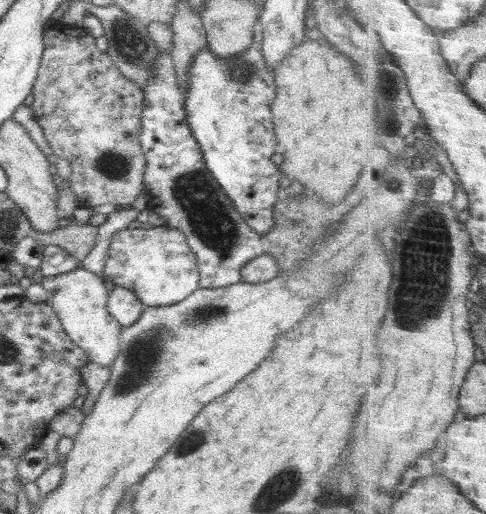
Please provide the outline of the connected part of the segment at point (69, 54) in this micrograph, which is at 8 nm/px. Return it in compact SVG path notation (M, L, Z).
M59 26L59 28L49 31L47 37L43 34L43 41L45 42L46 48L43 49L37 80L32 89L33 104L31 107L33 109L34 119L43 129L43 134L49 143L51 150L53 150L53 154L58 156L58 158L65 158L65 160L69 161L72 175L68 181L70 182L70 189L76 196L77 206L87 208L101 206L102 204L115 204L116 206L121 206L123 208L129 207L137 196L142 193L141 190L144 188L143 176L146 169L145 155L143 154L138 137L142 131L140 118L142 115L142 102L144 99L140 86L137 86L137 83L134 83L132 79L124 77L123 73L111 60L109 54L99 50L95 44L96 39L89 36L89 34L86 34L86 31L81 27L71 28L71 26Z

